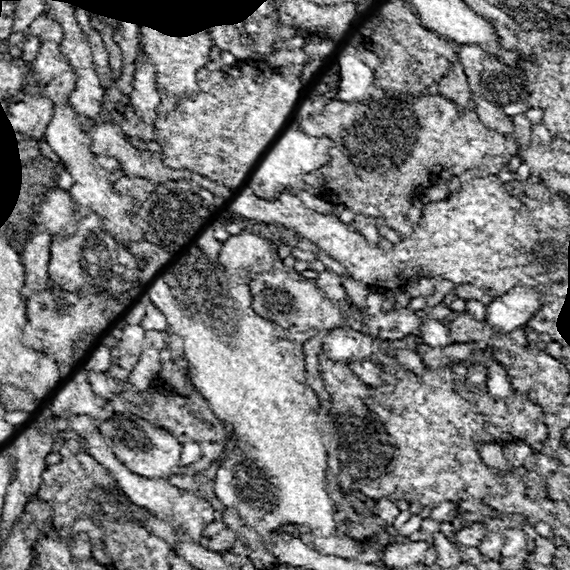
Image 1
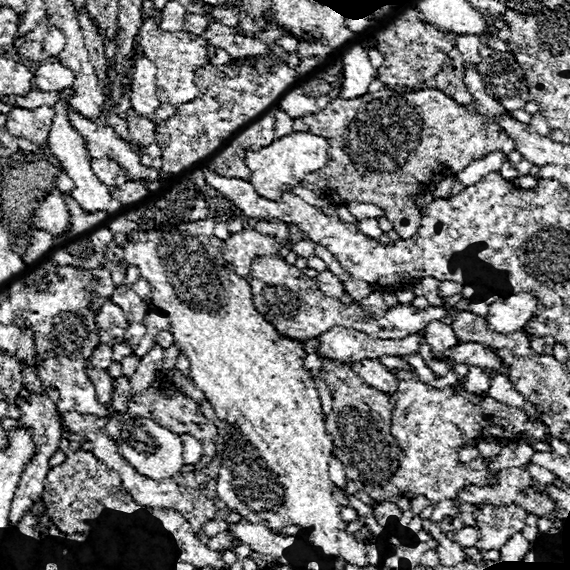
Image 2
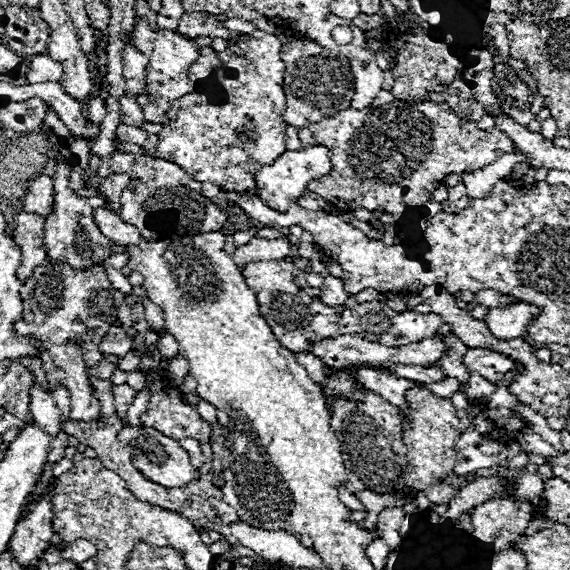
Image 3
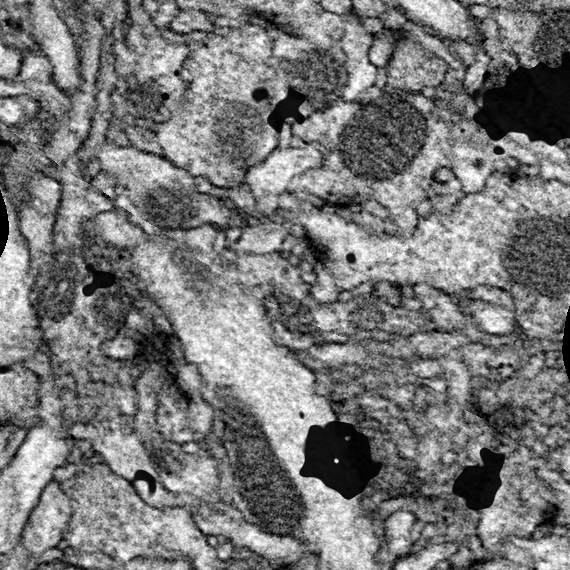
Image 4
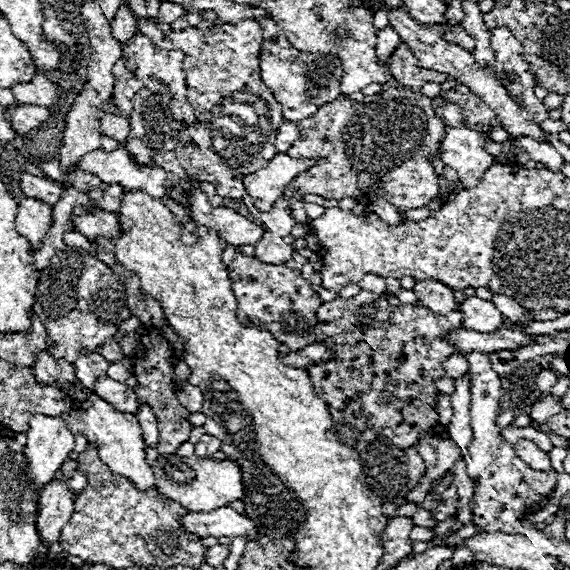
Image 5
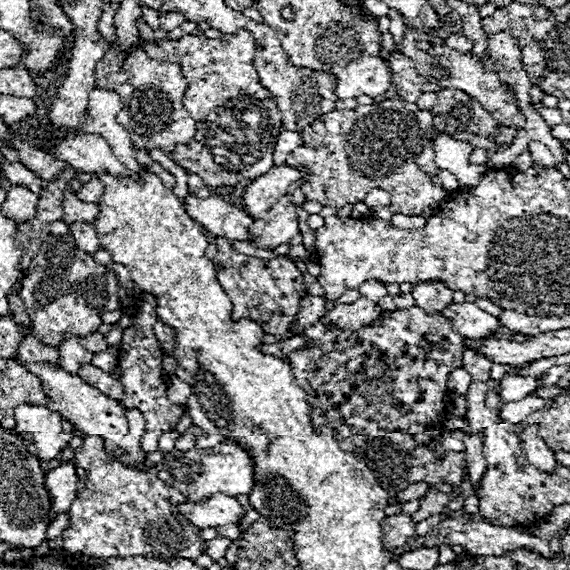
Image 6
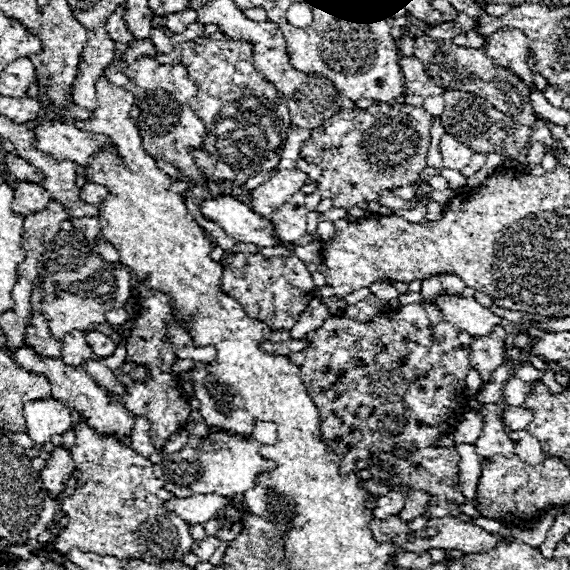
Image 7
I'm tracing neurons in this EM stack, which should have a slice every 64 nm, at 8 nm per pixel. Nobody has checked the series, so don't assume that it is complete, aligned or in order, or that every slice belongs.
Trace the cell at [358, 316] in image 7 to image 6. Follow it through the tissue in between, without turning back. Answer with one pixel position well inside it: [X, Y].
[357, 315]

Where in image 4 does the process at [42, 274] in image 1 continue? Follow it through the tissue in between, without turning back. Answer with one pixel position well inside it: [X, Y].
[38, 229]

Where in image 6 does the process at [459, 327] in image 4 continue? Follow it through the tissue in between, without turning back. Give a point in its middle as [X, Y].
[433, 297]

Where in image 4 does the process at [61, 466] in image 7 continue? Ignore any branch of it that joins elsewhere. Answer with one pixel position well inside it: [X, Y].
[47, 524]

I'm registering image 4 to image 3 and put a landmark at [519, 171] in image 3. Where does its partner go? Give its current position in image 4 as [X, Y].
[511, 166]

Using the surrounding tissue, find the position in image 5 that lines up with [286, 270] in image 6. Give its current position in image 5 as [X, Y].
[300, 278]

